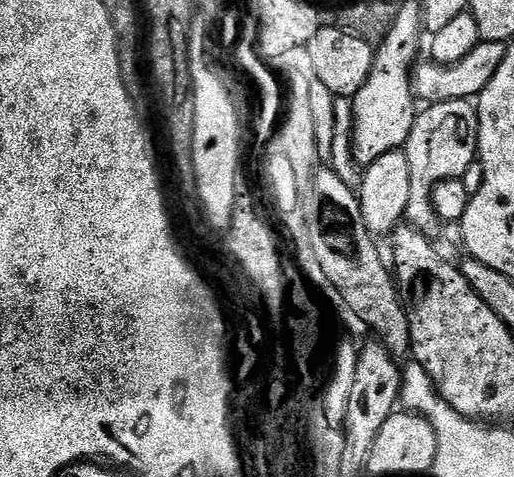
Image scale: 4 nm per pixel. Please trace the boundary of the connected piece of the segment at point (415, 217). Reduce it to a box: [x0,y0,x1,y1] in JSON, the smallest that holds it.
[404,99,478,233]

